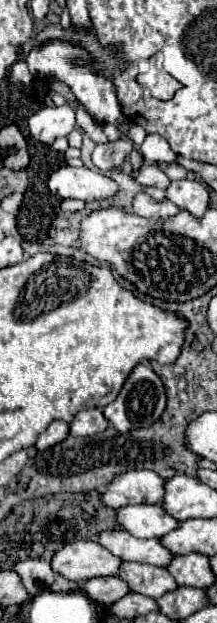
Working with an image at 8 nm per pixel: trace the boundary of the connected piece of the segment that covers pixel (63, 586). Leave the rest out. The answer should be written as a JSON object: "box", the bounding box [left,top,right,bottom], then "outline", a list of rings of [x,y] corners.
{"box":[50,574,80,592],"outline":[[[60,574],[56,576],[56,582],[50,586],[50,590],[52,590],[52,592],[72,592],[72,590],[78,590],[78,588],[80,588],[80,584],[78,584],[78,582],[66,580],[66,578],[62,578]]]}

